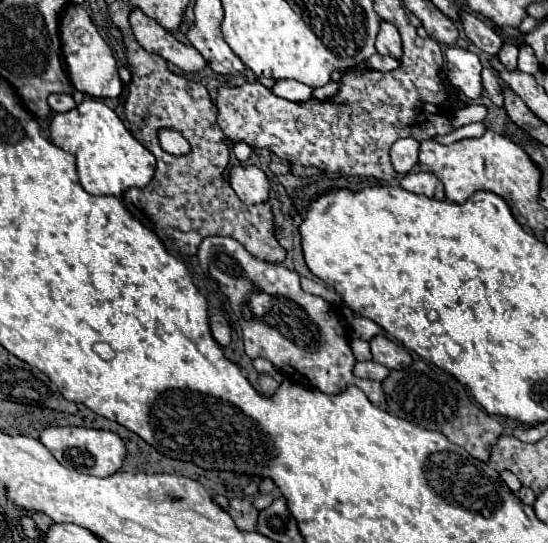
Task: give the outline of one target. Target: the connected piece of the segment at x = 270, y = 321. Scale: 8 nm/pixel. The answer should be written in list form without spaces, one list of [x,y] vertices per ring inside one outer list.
[[[229,236],[203,238],[197,256],[201,264],[207,264],[209,260],[209,274],[229,298],[231,310],[241,322],[245,352],[249,358],[267,358],[281,368],[283,376],[291,382],[325,394],[337,394],[345,384],[355,384],[375,406],[385,402],[381,382],[357,378],[353,374],[355,356],[349,346],[349,332],[341,326],[339,310],[327,300],[303,292],[295,270],[289,270],[283,264],[257,260]]]

